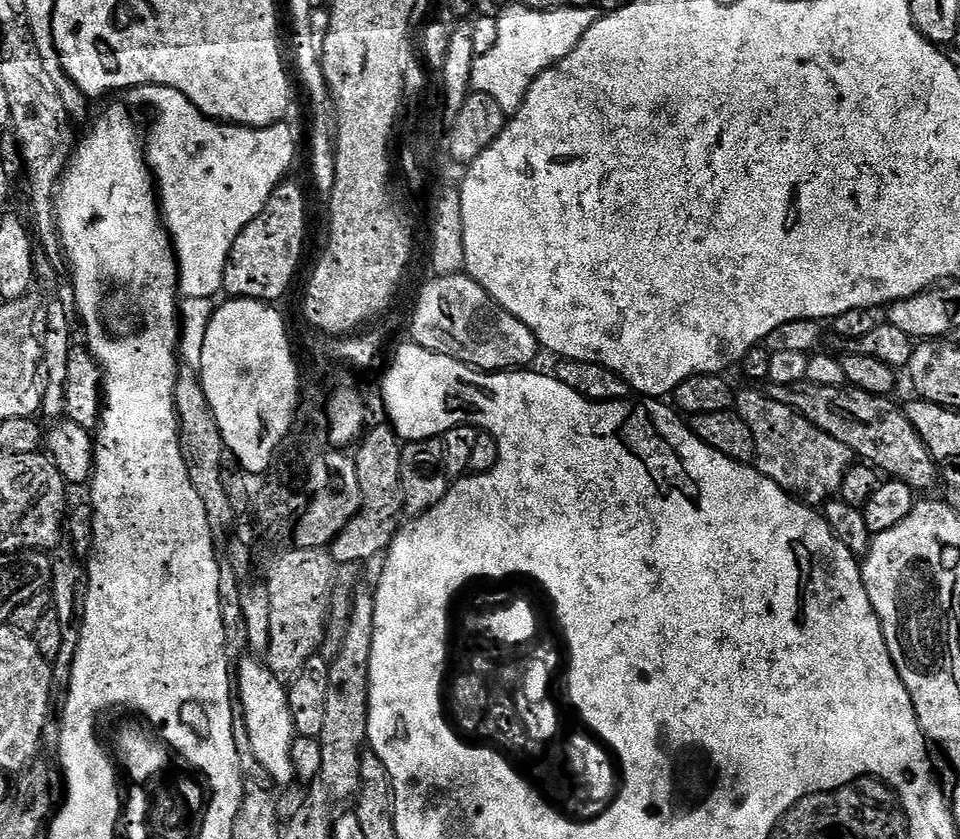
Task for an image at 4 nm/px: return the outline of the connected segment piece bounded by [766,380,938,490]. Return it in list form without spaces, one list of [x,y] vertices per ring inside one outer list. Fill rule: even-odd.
[[[803,380],[802,382],[794,382],[790,385],[773,384],[769,383],[766,388],[766,395],[770,397],[774,402],[782,402],[782,406],[790,406],[790,410],[794,410],[798,414],[802,414],[802,418],[806,418],[814,426],[818,426],[818,430],[822,430],[826,434],[830,434],[830,438],[838,438],[838,442],[842,442],[849,450],[852,451],[863,463],[872,465],[873,468],[879,470],[885,477],[901,480],[906,482],[913,490],[921,490],[920,488],[928,488],[932,483],[937,483],[938,480],[938,464],[937,461],[932,459],[930,450],[926,450],[926,442],[922,442],[922,438],[918,438],[918,430],[914,430],[914,426],[910,426],[910,418],[906,418],[903,407],[898,403],[895,404],[895,399],[879,396],[878,394],[866,394],[866,390],[858,390],[851,386],[845,386],[839,388],[838,386],[818,386],[814,382],[809,380]]]

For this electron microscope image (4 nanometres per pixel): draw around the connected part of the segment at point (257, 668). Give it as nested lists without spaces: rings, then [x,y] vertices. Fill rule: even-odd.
[[[254,656],[244,659],[236,669],[236,692],[242,704],[242,722],[247,726],[252,753],[275,785],[286,786],[296,780],[295,738],[296,723],[288,702],[287,685],[278,682],[274,674]]]

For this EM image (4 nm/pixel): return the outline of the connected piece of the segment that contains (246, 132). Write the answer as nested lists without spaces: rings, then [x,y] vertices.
[[[145,84],[131,89],[131,96],[134,103],[145,104],[156,115],[152,129],[146,132],[146,159],[158,181],[162,219],[176,249],[176,263],[180,266],[179,295],[208,300],[224,287],[226,262],[238,234],[262,214],[266,202],[291,170],[296,160],[296,136],[284,122],[268,128],[243,128],[240,124],[211,120],[196,109],[195,99],[189,93],[174,90],[167,84]]]

